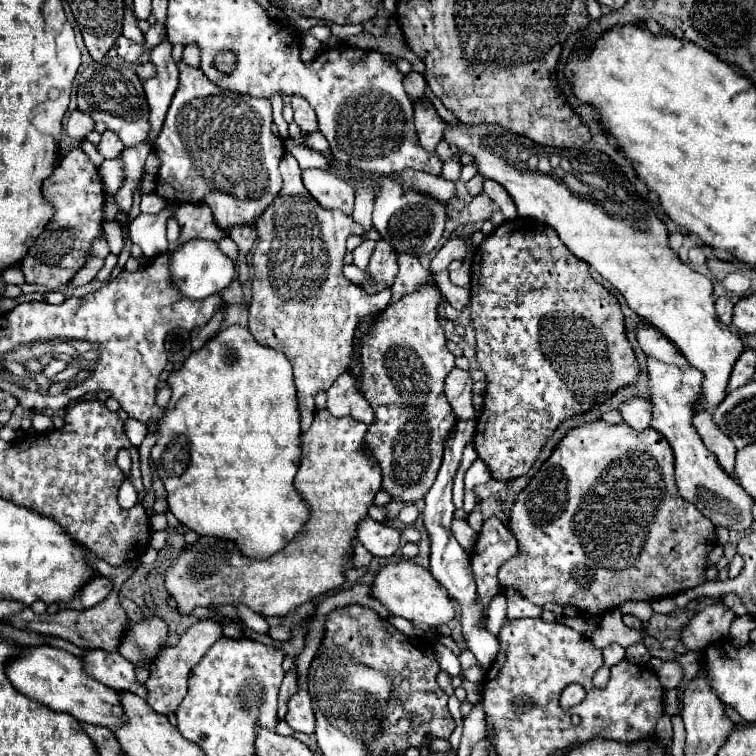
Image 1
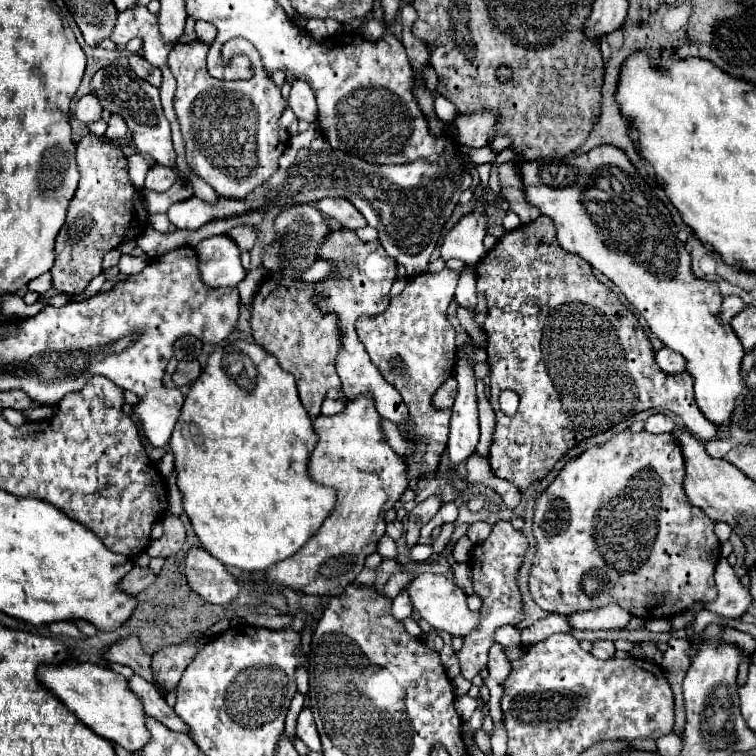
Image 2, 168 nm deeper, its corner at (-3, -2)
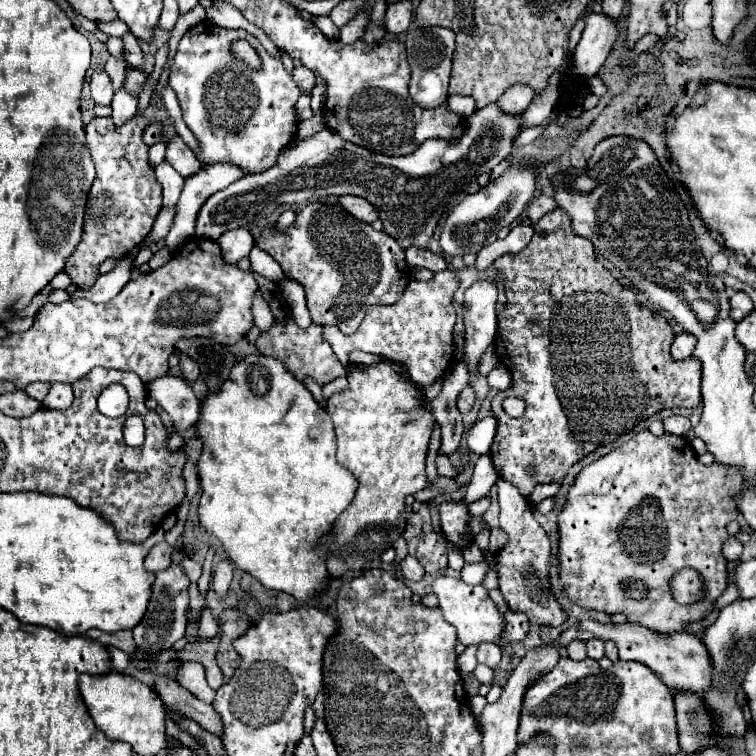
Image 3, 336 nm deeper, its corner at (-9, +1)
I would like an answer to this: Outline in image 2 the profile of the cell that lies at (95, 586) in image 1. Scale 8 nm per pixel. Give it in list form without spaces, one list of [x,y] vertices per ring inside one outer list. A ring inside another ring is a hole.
[[[134,565],[132,571],[122,579],[120,587],[130,593],[130,595],[138,595],[140,591],[144,591],[150,583],[154,583],[156,579],[156,573],[150,569],[150,567],[140,567],[140,565]]]

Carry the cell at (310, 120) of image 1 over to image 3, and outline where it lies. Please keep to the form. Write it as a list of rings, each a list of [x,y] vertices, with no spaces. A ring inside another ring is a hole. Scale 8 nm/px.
[[[296,66],[296,68],[292,70],[292,76],[294,76],[294,82],[298,84],[298,88],[300,88],[302,92],[312,94],[312,90],[314,90],[314,86],[316,86],[316,76],[314,76],[312,70],[308,70],[308,68],[304,68],[304,66]]]

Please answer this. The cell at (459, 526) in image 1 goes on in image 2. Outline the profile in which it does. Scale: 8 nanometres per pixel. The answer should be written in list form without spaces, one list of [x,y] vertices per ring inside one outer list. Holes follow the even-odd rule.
[[[464,535],[464,537],[454,545],[452,555],[454,555],[456,561],[468,561],[468,559],[470,559],[470,553],[472,553],[472,543],[470,543],[470,539]]]

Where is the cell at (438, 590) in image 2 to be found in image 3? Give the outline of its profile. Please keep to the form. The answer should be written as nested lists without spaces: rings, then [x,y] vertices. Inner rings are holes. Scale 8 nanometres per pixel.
[[[436,576],[432,584],[432,592],[438,598],[438,608],[442,610],[444,620],[456,628],[458,640],[464,646],[478,644],[478,642],[496,642],[496,644],[500,642],[504,622],[484,586],[468,586],[460,578]]]

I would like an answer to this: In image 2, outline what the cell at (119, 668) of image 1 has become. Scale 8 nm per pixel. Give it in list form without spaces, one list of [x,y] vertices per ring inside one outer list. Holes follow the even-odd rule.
[[[134,675],[130,679],[130,687],[132,691],[136,691],[136,695],[142,699],[144,703],[144,711],[148,717],[158,719],[160,723],[164,723],[170,731],[178,731],[178,733],[190,733],[188,725],[182,723],[182,719],[168,707],[168,703],[162,699],[162,695],[156,691],[156,687],[152,683],[148,683],[146,679]]]

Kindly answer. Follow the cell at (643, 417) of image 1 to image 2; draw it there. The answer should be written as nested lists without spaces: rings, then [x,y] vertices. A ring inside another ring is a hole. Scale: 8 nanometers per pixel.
[[[656,413],[646,419],[646,431],[648,433],[676,433],[676,431],[682,431],[682,425],[668,415]]]

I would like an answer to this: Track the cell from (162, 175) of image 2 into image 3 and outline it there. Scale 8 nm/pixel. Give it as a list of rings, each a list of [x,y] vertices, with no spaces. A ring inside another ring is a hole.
[[[162,162],[154,168],[154,174],[158,178],[158,182],[162,184],[162,196],[164,196],[164,202],[162,206],[176,206],[178,202],[178,196],[182,192],[182,186],[184,186],[184,178],[168,164],[168,162]]]

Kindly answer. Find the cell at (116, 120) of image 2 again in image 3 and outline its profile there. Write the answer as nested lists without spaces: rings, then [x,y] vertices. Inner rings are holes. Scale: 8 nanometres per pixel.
[[[118,90],[114,94],[114,100],[112,100],[112,110],[114,110],[112,120],[114,120],[114,124],[116,126],[126,124],[126,120],[136,116],[136,104],[138,104],[138,100],[132,94],[128,94],[124,90]]]

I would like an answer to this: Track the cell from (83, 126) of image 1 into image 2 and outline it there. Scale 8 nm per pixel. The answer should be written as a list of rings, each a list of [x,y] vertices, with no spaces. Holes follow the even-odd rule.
[[[88,93],[84,95],[78,103],[76,103],[76,117],[82,121],[82,123],[92,123],[92,121],[98,121],[102,115],[102,105],[98,101],[98,97],[94,93]]]

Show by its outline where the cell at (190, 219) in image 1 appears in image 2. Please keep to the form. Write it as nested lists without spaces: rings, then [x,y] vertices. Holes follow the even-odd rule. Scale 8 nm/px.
[[[236,225],[228,231],[228,235],[236,241],[242,251],[250,251],[256,241],[256,227],[254,225]]]

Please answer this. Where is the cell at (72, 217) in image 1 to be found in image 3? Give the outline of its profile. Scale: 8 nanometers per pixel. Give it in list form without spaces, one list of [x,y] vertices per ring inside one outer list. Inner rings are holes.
[[[94,118],[86,126],[86,144],[96,166],[96,178],[86,202],[82,240],[64,266],[64,272],[80,290],[94,286],[98,266],[106,258],[122,256],[138,246],[150,234],[162,210],[162,188],[148,164],[148,146],[142,142],[146,126],[144,118],[132,118],[124,126],[114,126],[110,118]]]

